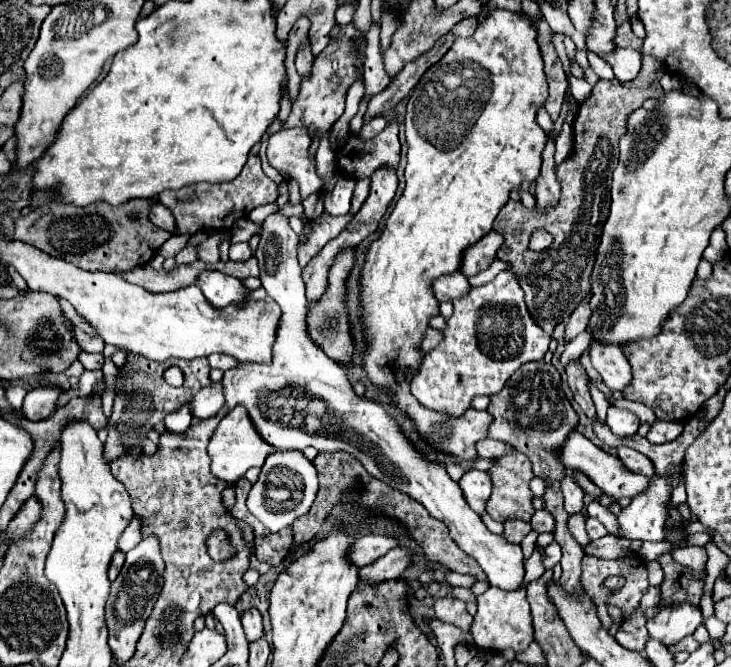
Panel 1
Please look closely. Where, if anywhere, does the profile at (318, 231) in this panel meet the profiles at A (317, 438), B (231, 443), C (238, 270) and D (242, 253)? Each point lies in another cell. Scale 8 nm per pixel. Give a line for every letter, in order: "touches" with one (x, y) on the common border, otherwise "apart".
A: touches (297, 257)
B: apart
C: apart
D: apart

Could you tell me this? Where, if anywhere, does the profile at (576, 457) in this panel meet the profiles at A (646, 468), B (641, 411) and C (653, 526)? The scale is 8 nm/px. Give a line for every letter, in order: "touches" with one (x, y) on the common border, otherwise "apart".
A: touches (630, 469)
B: apart
C: touches (643, 491)

